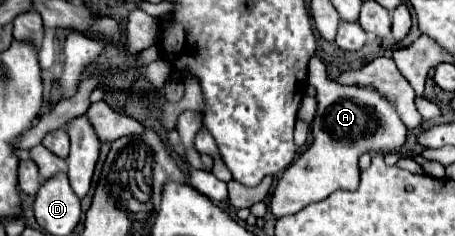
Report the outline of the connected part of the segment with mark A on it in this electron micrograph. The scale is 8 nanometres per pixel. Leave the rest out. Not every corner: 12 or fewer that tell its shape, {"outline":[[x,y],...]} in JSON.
{"outline":[[328,81],[314,143],[278,179],[276,219],[354,191],[360,153],[396,153],[406,125],[374,89]]}

